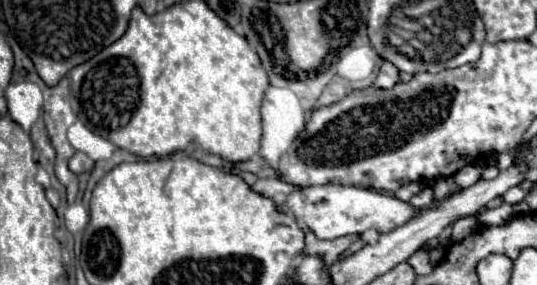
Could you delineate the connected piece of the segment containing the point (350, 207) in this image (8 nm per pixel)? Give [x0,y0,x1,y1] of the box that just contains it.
[282,184,420,240]

